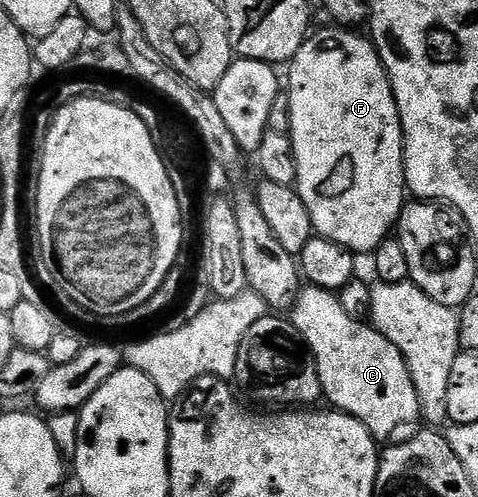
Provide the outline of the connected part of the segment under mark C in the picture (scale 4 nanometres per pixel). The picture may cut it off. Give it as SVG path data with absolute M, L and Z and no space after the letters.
M303 287L294 301L292 323L314 355L323 397L330 399L337 411L356 418L374 435L375 441L389 441L397 428L412 423L421 414L423 397L412 382L412 374L408 374L400 350L381 336L377 328L353 320L335 293Z

